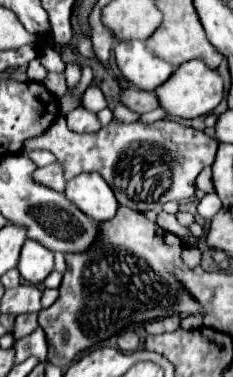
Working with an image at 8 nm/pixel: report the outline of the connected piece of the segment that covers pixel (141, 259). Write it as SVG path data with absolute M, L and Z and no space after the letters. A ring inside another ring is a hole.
M119 206L117 216L101 224L101 234L91 250L83 254L65 254L67 270L59 286L59 298L53 306L39 312L39 326L45 330L49 342L49 360L73 360L79 352L101 344L131 324L143 324L173 314L197 316L201 312L199 302L193 300L169 272L169 266L183 264L181 250L183 242L175 234L165 232L139 212Z

